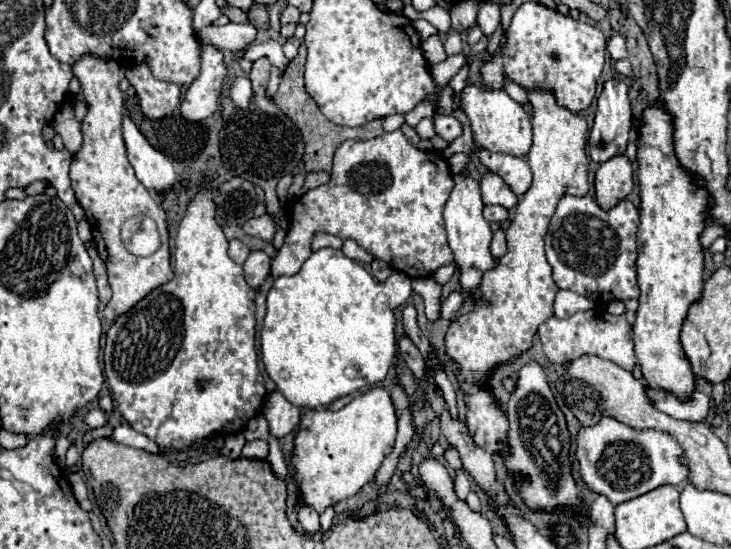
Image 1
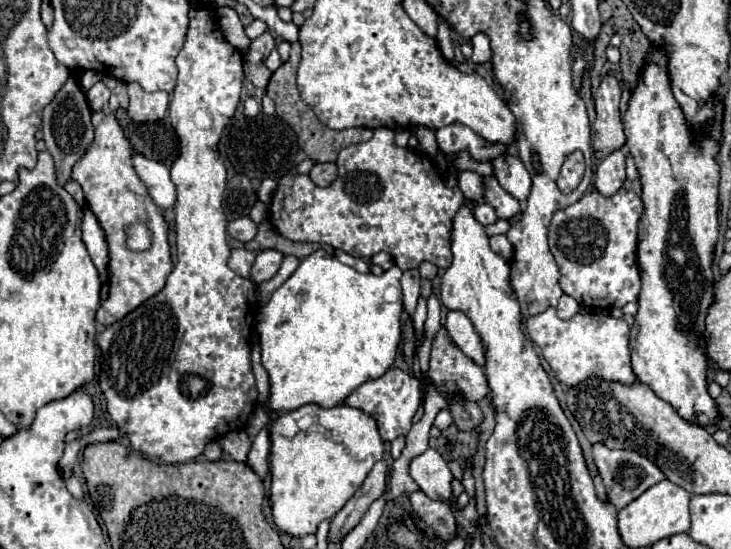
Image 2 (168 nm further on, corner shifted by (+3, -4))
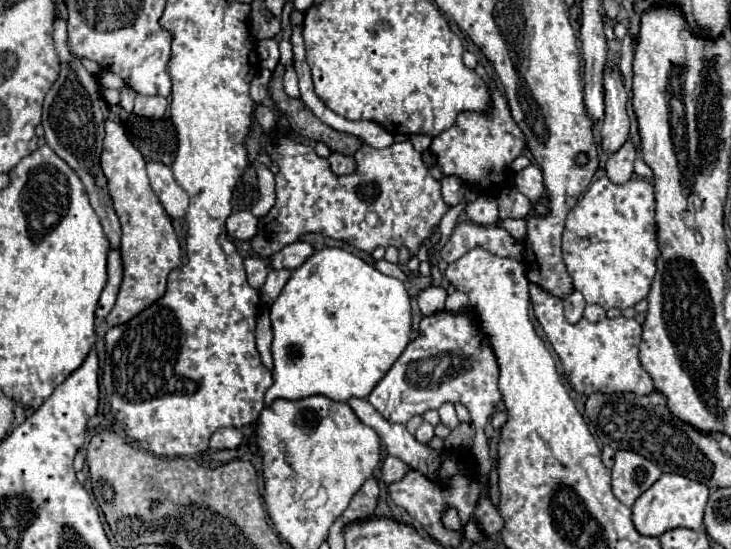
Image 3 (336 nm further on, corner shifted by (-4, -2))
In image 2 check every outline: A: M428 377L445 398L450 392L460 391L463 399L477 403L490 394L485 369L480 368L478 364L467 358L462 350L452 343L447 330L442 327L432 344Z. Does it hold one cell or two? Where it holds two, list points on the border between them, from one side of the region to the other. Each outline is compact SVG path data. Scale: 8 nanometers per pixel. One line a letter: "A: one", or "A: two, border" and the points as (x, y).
A: one

